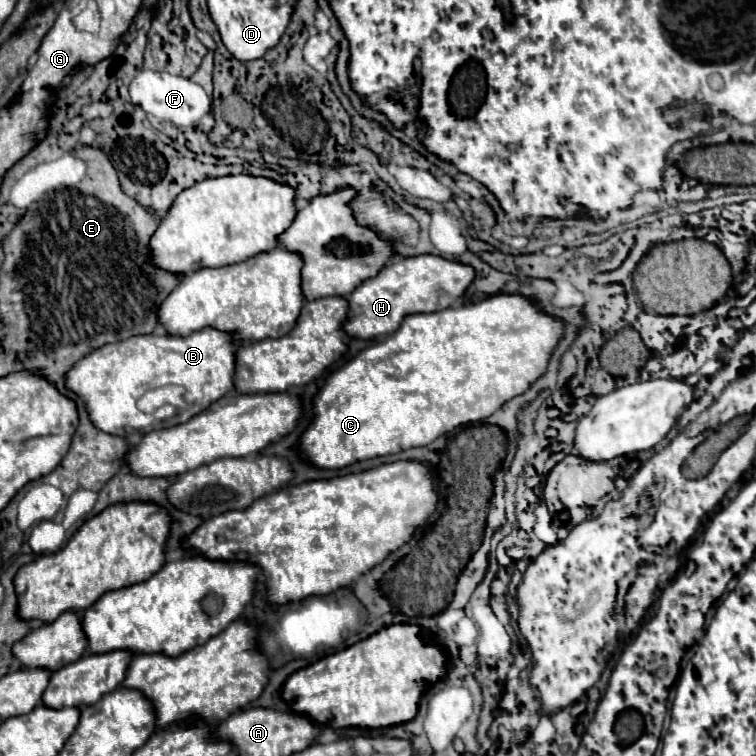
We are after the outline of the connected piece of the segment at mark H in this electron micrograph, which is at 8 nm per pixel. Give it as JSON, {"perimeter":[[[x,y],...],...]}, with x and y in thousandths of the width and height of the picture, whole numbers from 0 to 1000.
{"perimeter":[[[562,336],[544,341],[520,341],[499,365],[478,373],[462,392],[456,392],[462,413],[454,426],[454,439],[464,447],[470,444],[478,450],[520,442],[530,431],[530,423],[541,415],[581,413],[602,405],[626,368],[628,360],[623,352],[594,347],[583,339]]]}

